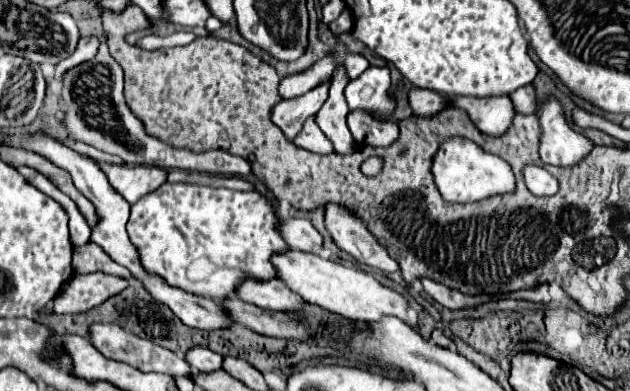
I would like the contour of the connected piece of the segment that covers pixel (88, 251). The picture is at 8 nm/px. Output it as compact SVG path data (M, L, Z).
M86 243L82 247L74 249L74 259L72 259L72 267L76 273L108 273L108 275L116 275L116 277L124 277L130 279L132 273L126 267L120 267L118 263L114 263L98 245L94 243Z

